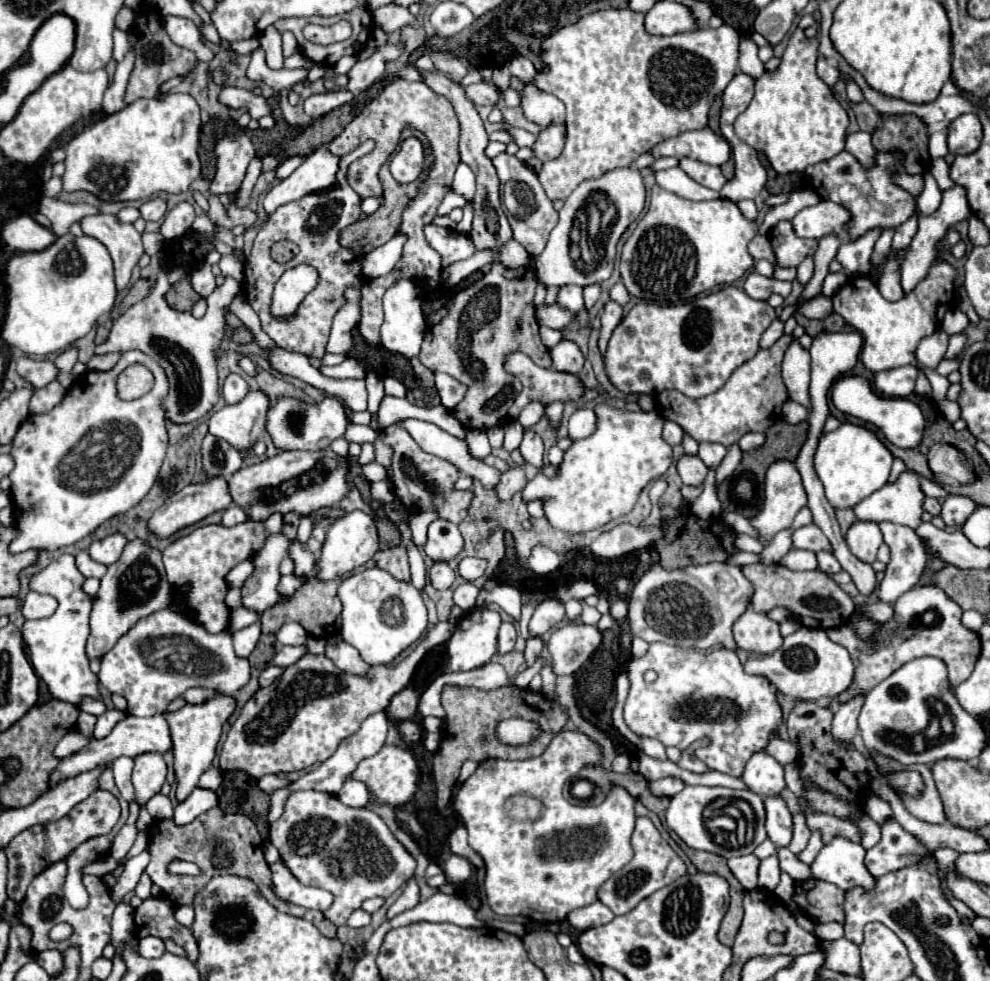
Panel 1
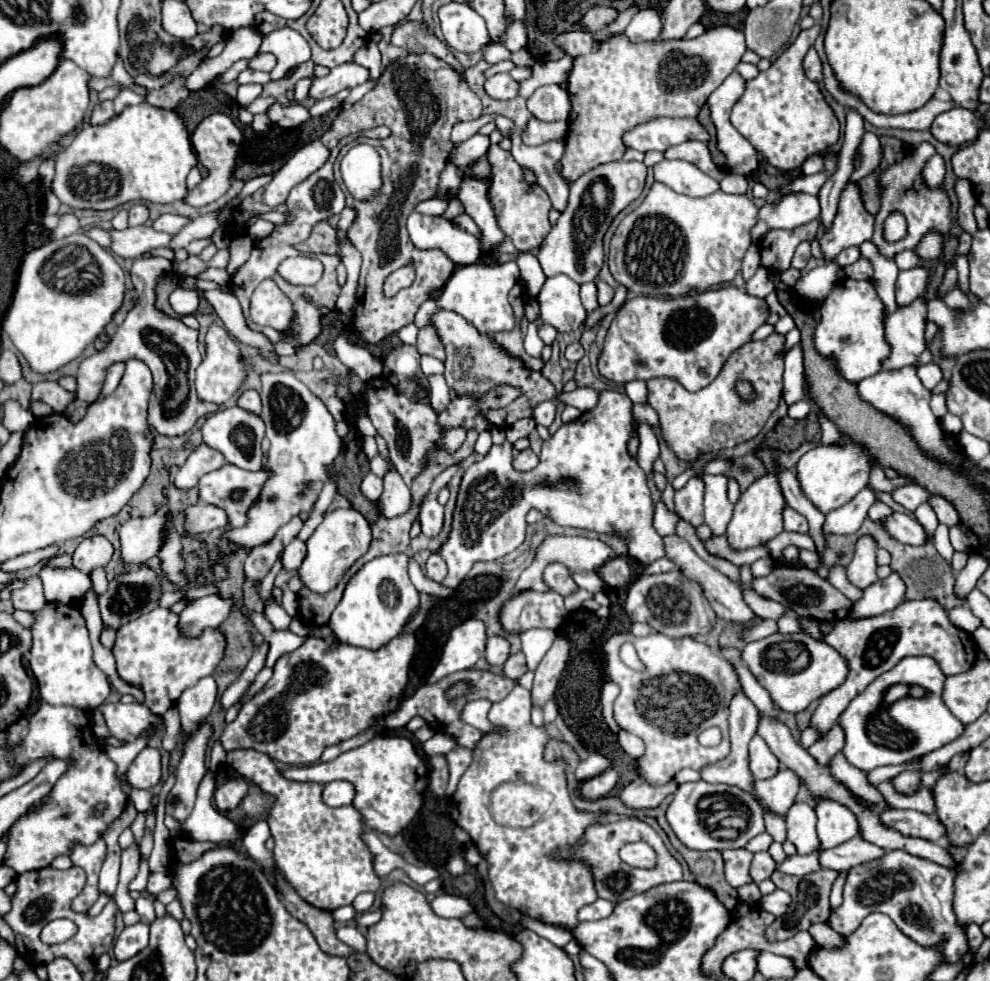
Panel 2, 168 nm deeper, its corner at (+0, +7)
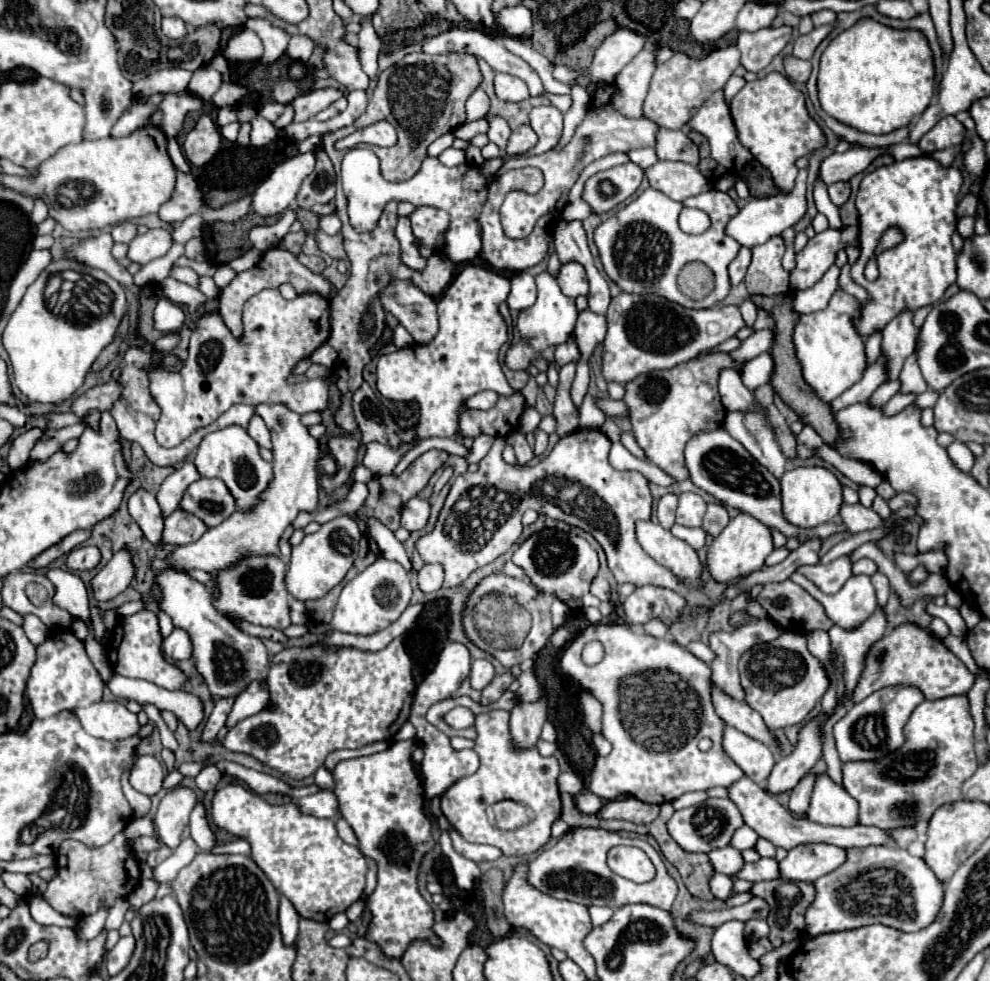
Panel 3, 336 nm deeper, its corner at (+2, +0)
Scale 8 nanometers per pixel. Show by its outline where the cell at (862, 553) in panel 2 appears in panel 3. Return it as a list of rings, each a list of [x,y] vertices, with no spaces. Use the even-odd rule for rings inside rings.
[[[800,573],[790,575],[790,579],[802,585],[810,595],[814,595],[814,599],[824,605],[830,621],[842,629],[860,627],[878,609],[876,593],[868,575],[850,577],[836,595],[824,595],[812,581],[808,581]]]

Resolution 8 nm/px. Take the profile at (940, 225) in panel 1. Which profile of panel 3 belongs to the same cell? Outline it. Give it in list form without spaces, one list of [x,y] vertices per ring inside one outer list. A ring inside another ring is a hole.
[[[902,311],[898,317],[894,317],[886,329],[882,331],[882,355],[886,359],[886,381],[896,381],[906,357],[912,355],[914,343],[916,343],[916,327],[912,325],[912,311]]]

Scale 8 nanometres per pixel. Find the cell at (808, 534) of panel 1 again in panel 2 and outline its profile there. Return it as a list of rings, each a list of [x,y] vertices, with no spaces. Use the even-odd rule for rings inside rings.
[[[792,508],[784,510],[784,530],[788,532],[795,532],[798,534],[808,533],[808,521],[804,516],[794,512]]]

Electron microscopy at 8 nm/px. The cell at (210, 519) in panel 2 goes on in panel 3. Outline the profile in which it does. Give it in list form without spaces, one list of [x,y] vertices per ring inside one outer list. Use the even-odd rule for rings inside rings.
[[[176,509],[170,517],[164,519],[162,543],[168,545],[186,545],[198,541],[208,527],[194,515],[188,515],[182,509]]]

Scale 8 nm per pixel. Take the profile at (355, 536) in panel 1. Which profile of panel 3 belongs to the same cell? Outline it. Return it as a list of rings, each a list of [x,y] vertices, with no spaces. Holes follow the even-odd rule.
[[[338,517],[320,527],[320,531],[306,535],[302,543],[292,547],[292,559],[286,573],[286,589],[298,601],[320,599],[332,587],[336,587],[356,559],[356,541],[362,537],[358,523],[352,517]]]

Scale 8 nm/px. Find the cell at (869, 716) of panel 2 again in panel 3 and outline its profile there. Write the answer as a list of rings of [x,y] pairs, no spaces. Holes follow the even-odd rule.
[[[884,687],[870,697],[866,697],[862,703],[852,705],[850,711],[834,725],[834,737],[836,747],[842,761],[870,761],[884,757],[892,751],[896,751],[904,743],[902,727],[906,725],[910,713],[924,701],[922,693],[914,687]]]

